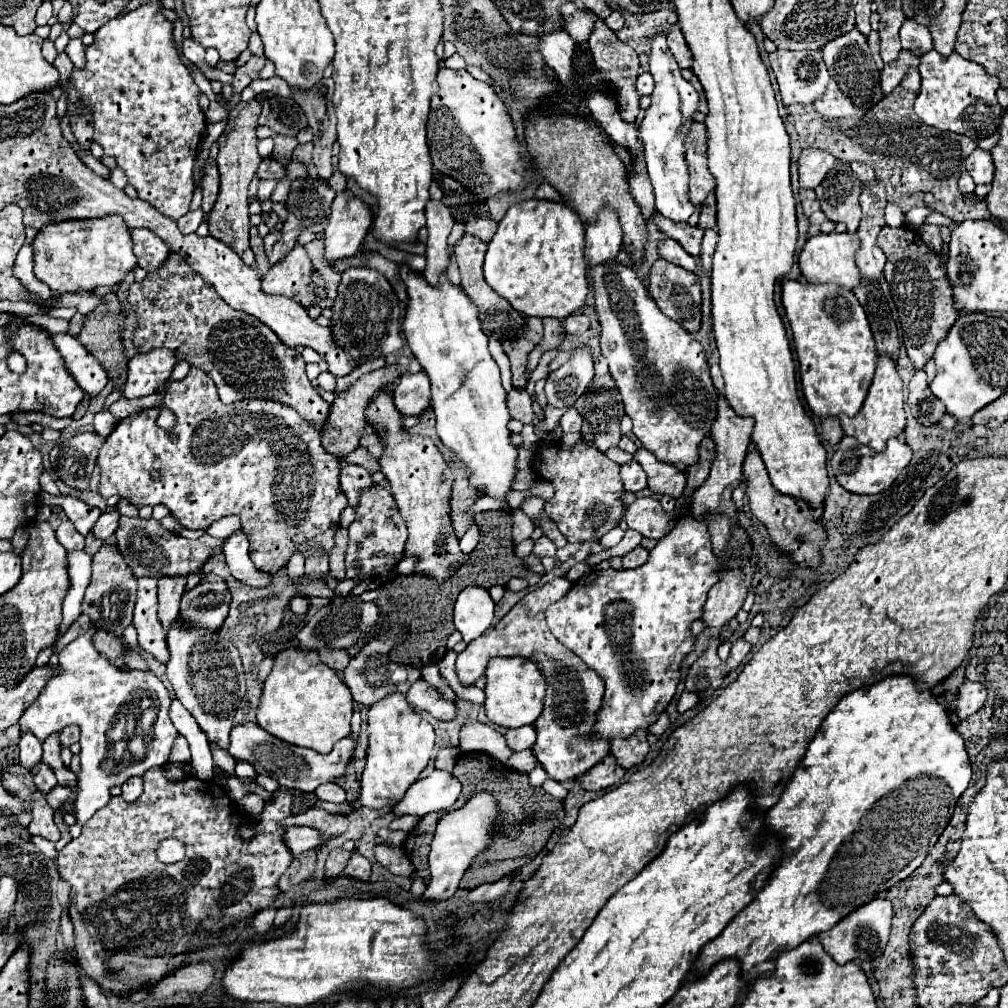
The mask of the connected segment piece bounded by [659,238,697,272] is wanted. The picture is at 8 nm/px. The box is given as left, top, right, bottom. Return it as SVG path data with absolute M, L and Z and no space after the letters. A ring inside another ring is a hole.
M663 238L661 242L659 242L659 256L663 258L663 260L667 260L667 262L671 262L671 264L677 264L677 266L681 266L681 268L685 268L685 270L695 270L695 264L697 264L697 260L691 256L691 254L687 254L683 248L681 248L681 244L679 242L675 242L675 240L671 240L671 238Z

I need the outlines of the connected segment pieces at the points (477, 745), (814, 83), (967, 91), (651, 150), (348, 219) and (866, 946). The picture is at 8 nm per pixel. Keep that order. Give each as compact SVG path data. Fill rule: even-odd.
M465 722L459 734L459 748L465 752L485 752L505 762L513 752L507 748L503 734L481 722Z
M777 50L769 54L771 70L779 84L779 94L785 106L795 102L811 104L823 96L827 88L829 74L819 50L805 50L805 52L791 52L791 50ZM803 62L811 62L811 76L807 80L799 78L797 70Z
M935 50L921 58L919 72L921 88L915 100L915 112L925 124L973 140L981 140L997 132L1003 108L999 106L995 96L999 90L999 80L995 76L989 76L979 64L961 58L957 52L951 56L941 56Z
M659 28L651 40L649 64L651 76L655 78L655 90L651 94L651 108L639 124L639 140L643 142L647 174L653 184L655 208L673 222L687 222L697 206L687 202L687 162L683 158L683 138L689 134L693 120L691 114L697 110L697 94L695 88L683 80L679 66L667 46L667 32L663 28Z
M339 192L333 200L333 212L325 228L327 264L343 260L361 250L363 240L373 224L371 208L351 192Z
M875 898L867 906L861 906L859 910L851 912L847 918L843 918L839 924L835 924L831 930L819 934L819 942L823 948L835 958L839 964L847 962L863 962L863 960L875 960L883 954L887 942L889 942L889 932L891 932L891 918L893 918L893 908L889 900Z

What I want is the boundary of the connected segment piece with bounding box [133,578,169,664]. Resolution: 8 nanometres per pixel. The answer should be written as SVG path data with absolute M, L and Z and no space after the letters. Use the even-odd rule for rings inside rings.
M139 578L139 594L133 624L139 634L139 646L153 654L159 662L169 662L169 648L165 642L165 630L157 618L157 580Z

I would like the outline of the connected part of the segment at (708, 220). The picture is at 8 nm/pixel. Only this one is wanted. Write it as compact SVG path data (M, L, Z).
M713 192L707 196L707 200L701 206L701 218L699 218L697 226L703 228L703 230L717 226L717 218L715 218L715 194Z

